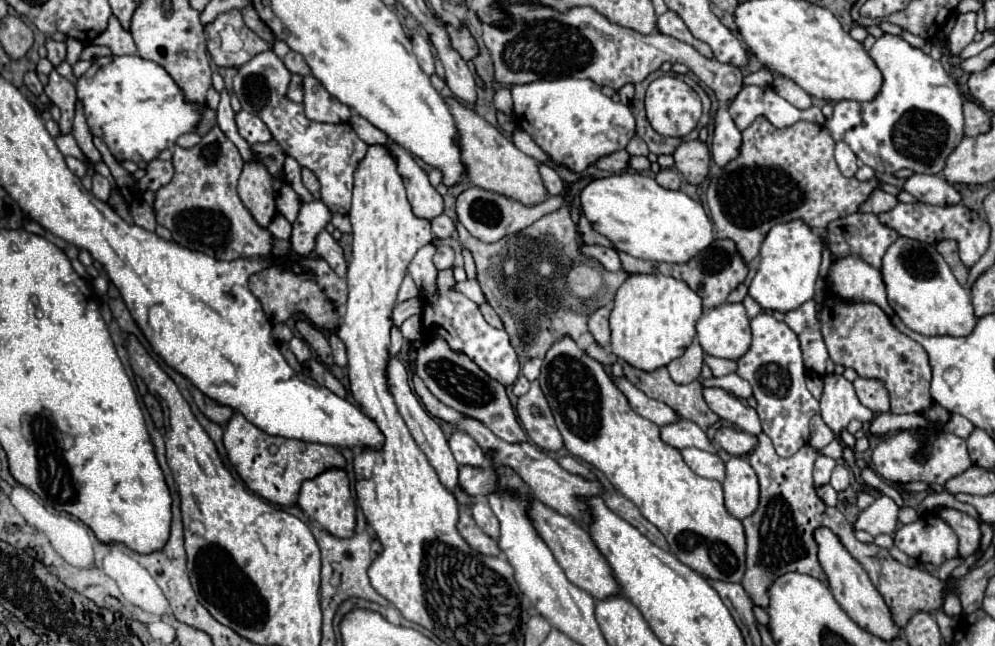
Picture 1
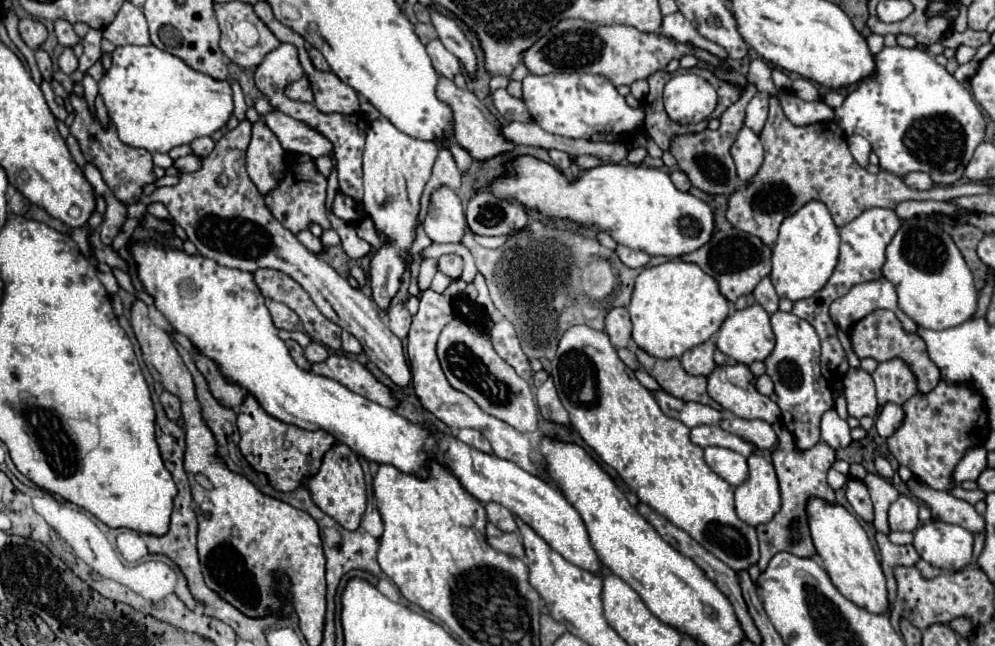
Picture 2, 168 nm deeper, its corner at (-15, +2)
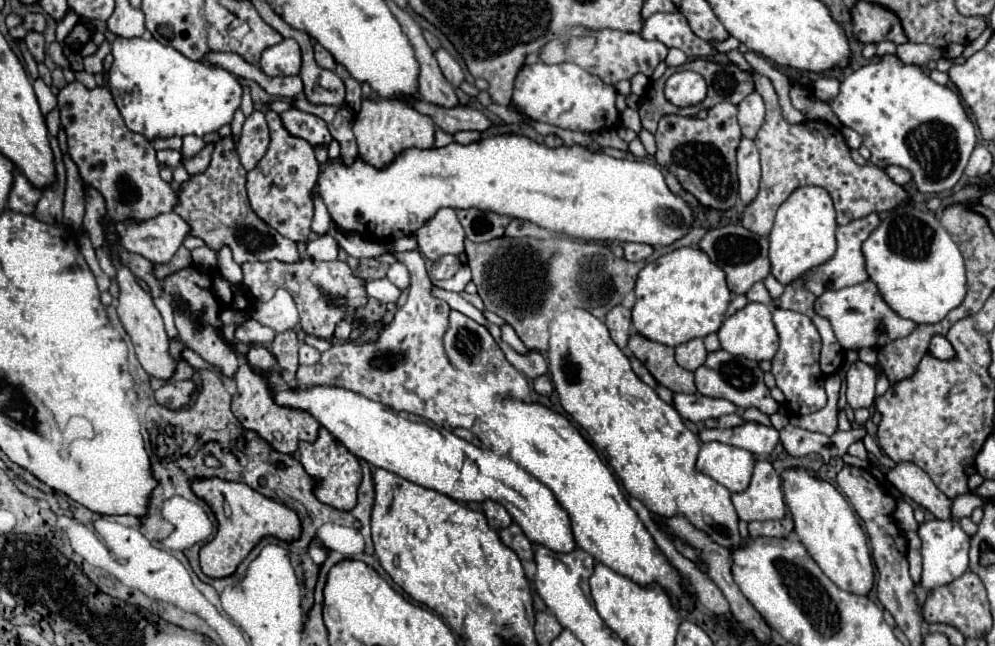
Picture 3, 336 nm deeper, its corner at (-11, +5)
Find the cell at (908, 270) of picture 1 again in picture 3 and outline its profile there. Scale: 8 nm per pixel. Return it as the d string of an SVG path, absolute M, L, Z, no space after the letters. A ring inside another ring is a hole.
M904 202L894 210L880 214L880 226L864 240L862 254L866 258L866 272L870 280L876 284L882 300L898 314L916 324L936 324L940 322L952 308L956 308L966 296L966 272L964 260L946 232L946 228L936 220L934 212Z

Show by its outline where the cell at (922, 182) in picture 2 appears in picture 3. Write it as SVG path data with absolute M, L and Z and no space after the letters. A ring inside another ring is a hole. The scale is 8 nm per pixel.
M888 166L884 172L890 176L890 180L894 180L894 182L900 184L900 186L902 186L902 184L908 184L908 182L912 180L910 172L904 170L904 168L900 168L900 166Z

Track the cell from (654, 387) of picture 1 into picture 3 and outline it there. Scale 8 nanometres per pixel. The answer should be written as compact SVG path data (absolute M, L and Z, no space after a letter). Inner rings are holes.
M640 334L630 336L628 348L636 358L644 358L646 368L658 380L660 386L666 386L672 392L684 392L684 394L696 392L694 374L676 364L674 348L652 342Z

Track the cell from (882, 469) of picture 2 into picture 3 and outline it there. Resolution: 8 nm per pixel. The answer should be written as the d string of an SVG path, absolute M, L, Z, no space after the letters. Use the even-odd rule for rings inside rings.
M900 462L886 472L886 478L918 506L928 508L936 518L948 520L952 500L940 492L930 476L912 462Z

